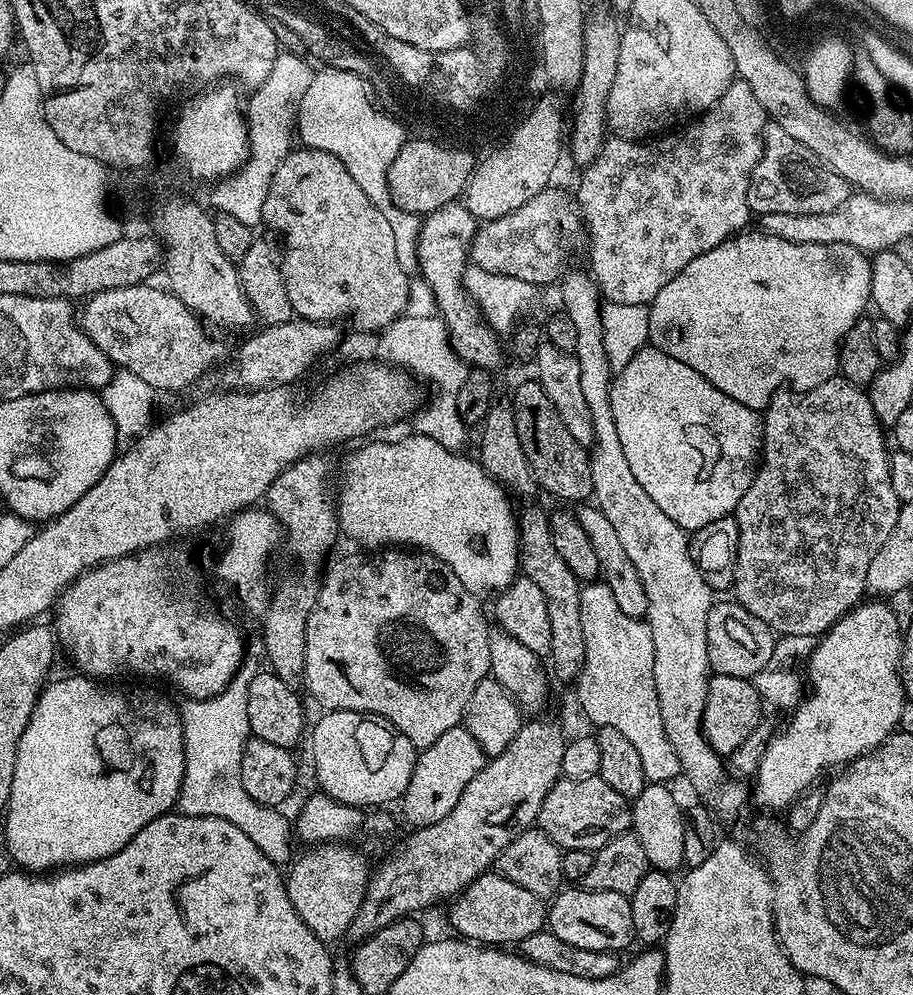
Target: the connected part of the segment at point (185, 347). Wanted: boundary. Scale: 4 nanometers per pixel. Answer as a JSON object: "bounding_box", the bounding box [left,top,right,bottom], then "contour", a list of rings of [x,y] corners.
{"bounding_box":[78,282,224,393],"contour":[[[145,282],[100,292],[83,305],[84,313],[81,316],[79,313],[78,323],[94,342],[94,346],[98,346],[98,350],[109,356],[117,369],[138,374],[142,382],[150,382],[150,386],[161,393],[180,392],[183,388],[190,387],[195,380],[202,379],[223,358],[224,344],[220,340],[211,340],[207,332],[209,329],[200,317],[191,312],[178,297],[173,296],[171,291],[163,287],[151,288],[152,286]]]}

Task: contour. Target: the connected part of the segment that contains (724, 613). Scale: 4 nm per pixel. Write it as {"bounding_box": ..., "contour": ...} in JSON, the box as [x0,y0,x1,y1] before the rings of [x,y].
{"bounding_box":[706,600,778,680],"contour":[[[728,600],[722,601],[721,604],[720,601],[713,603],[706,618],[708,666],[717,676],[747,680],[756,676],[758,670],[766,666],[766,662],[770,662],[770,654],[774,654],[778,636],[766,622],[750,614],[737,602]]]}

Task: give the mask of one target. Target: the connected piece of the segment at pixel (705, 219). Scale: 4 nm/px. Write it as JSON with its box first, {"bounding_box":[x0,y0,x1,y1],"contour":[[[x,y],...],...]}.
{"bounding_box":[576,78,769,304],"contour":[[[736,78],[718,98],[718,102],[714,102],[712,108],[709,108],[707,112],[699,113],[691,122],[680,126],[685,126],[685,128],[677,127],[675,130],[669,131],[659,138],[649,139],[647,142],[619,138],[605,139],[594,162],[587,164],[581,171],[584,173],[581,174],[580,185],[576,188],[576,200],[580,203],[580,216],[584,219],[585,230],[588,231],[588,260],[592,263],[590,272],[605,301],[651,304],[654,298],[658,298],[658,290],[662,290],[662,286],[666,286],[666,282],[670,282],[670,278],[674,278],[674,274],[678,274],[686,266],[690,266],[690,262],[694,262],[694,258],[698,258],[698,254],[706,254],[706,250],[714,250],[714,246],[718,246],[724,240],[731,240],[733,236],[749,227],[748,187],[750,178],[754,174],[754,166],[758,166],[758,158],[762,158],[764,126],[767,123],[769,123],[769,118],[762,110],[762,102],[758,102],[758,98],[754,98],[754,90],[750,86],[746,86],[744,80]]]}

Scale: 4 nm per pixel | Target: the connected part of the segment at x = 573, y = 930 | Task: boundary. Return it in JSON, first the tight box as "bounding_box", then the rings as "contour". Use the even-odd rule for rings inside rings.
{"bounding_box":[546,886,636,953],"contour":[[[568,886],[551,897],[546,908],[546,928],[562,942],[569,946],[576,946],[578,950],[590,950],[594,952],[623,953],[623,948],[628,943],[633,943],[636,931],[634,930],[634,914],[630,914],[631,899],[617,892],[606,890],[594,890],[583,886]]]}

